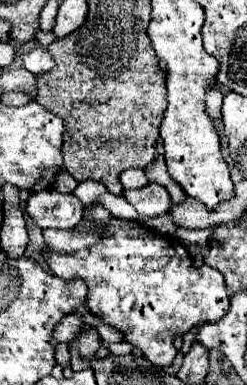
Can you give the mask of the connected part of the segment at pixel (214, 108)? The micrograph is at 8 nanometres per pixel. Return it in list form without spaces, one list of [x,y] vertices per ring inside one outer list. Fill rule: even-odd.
[[[210,88],[206,94],[206,112],[212,116],[212,122],[220,134],[220,138],[224,138],[224,126],[222,126],[222,118],[220,118],[220,106],[222,106],[222,92],[220,88]]]

